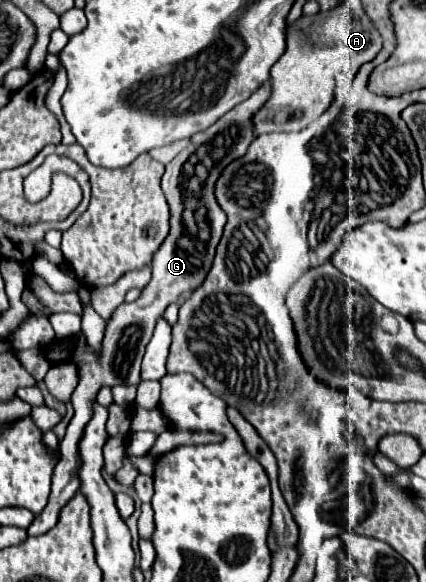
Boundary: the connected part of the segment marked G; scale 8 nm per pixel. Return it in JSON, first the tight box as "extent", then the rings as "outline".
{"extent":[28,81,270,535],"outline":[[[270,81],[262,83],[260,89],[250,99],[246,99],[244,103],[236,105],[232,111],[222,115],[206,131],[196,133],[190,139],[190,145],[166,165],[166,173],[162,177],[162,191],[170,205],[170,233],[166,235],[160,249],[154,253],[152,281],[144,287],[140,299],[134,303],[118,305],[114,313],[110,315],[110,319],[106,321],[106,331],[104,331],[100,353],[96,353],[96,349],[90,345],[78,347],[74,351],[74,357],[76,357],[74,363],[76,367],[80,367],[78,369],[80,383],[72,395],[72,405],[76,413],[66,429],[66,437],[60,441],[62,457],[52,477],[52,493],[50,493],[48,507],[40,515],[36,515],[36,519],[28,527],[28,535],[42,535],[50,531],[58,523],[60,509],[80,489],[78,443],[92,415],[92,403],[96,401],[98,391],[102,387],[114,387],[120,383],[130,385],[130,383],[140,381],[140,363],[144,357],[144,349],[152,339],[156,319],[164,313],[164,309],[172,301],[178,301],[178,299],[182,301],[186,295],[190,295],[192,289],[196,289],[208,275],[216,245],[226,225],[226,213],[220,209],[214,197],[214,185],[222,169],[248,151],[250,143],[254,141],[252,117],[268,101],[268,97],[270,97]]]}

